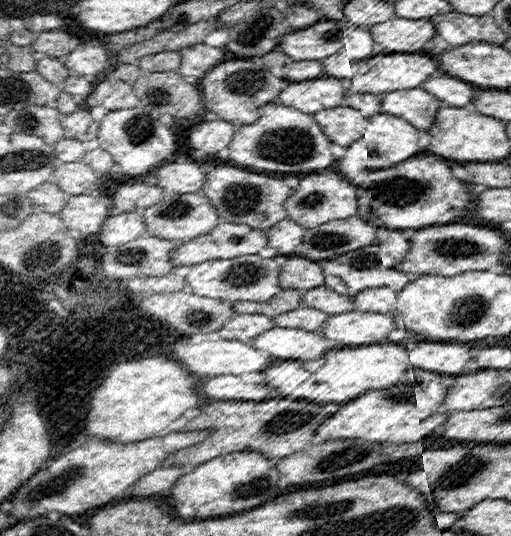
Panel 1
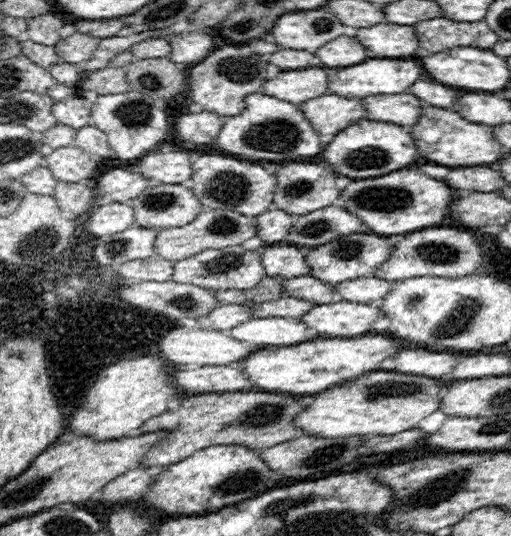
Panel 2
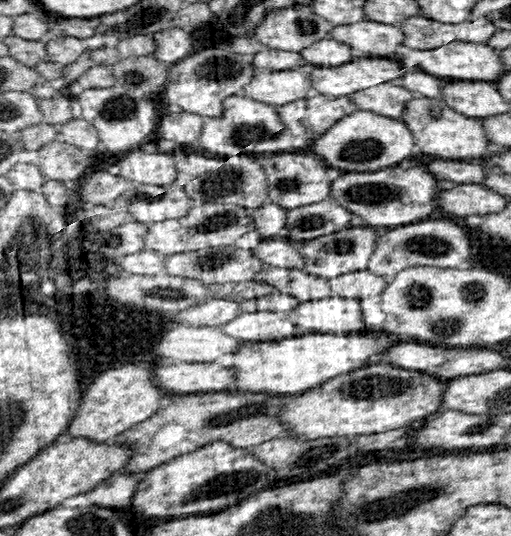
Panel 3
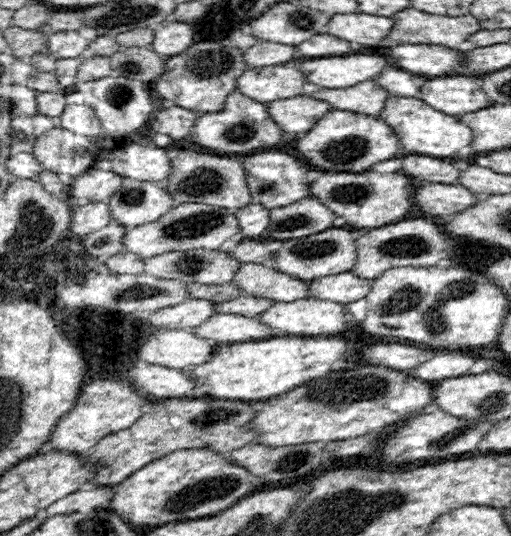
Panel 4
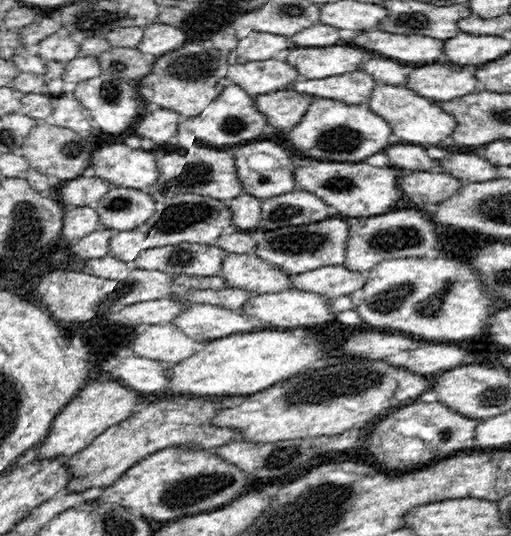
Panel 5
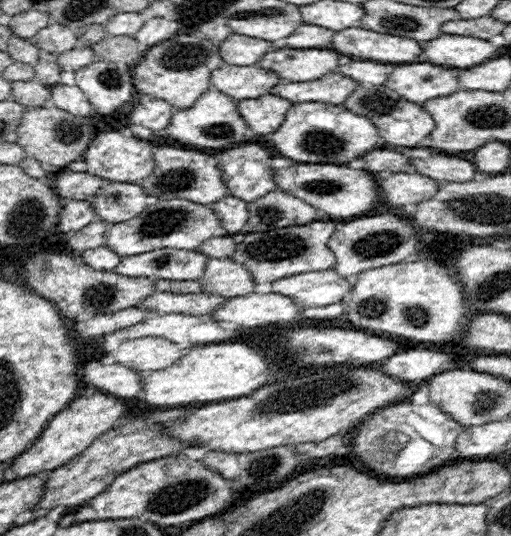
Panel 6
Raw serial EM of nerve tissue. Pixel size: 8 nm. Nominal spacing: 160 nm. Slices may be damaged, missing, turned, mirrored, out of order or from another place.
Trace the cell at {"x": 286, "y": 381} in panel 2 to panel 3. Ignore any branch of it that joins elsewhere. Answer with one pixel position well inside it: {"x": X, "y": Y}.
{"x": 296, "y": 366}

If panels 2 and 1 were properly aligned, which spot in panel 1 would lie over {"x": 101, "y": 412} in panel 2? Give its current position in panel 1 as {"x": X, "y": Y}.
{"x": 102, "y": 421}

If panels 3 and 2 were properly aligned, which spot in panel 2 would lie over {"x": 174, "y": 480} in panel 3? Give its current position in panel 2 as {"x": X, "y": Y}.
{"x": 167, "y": 483}

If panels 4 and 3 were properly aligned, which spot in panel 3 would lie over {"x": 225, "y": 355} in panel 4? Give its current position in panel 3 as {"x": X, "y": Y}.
{"x": 232, "y": 352}

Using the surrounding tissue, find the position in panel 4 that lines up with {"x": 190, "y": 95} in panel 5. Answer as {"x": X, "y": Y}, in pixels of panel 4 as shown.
{"x": 194, "y": 89}

